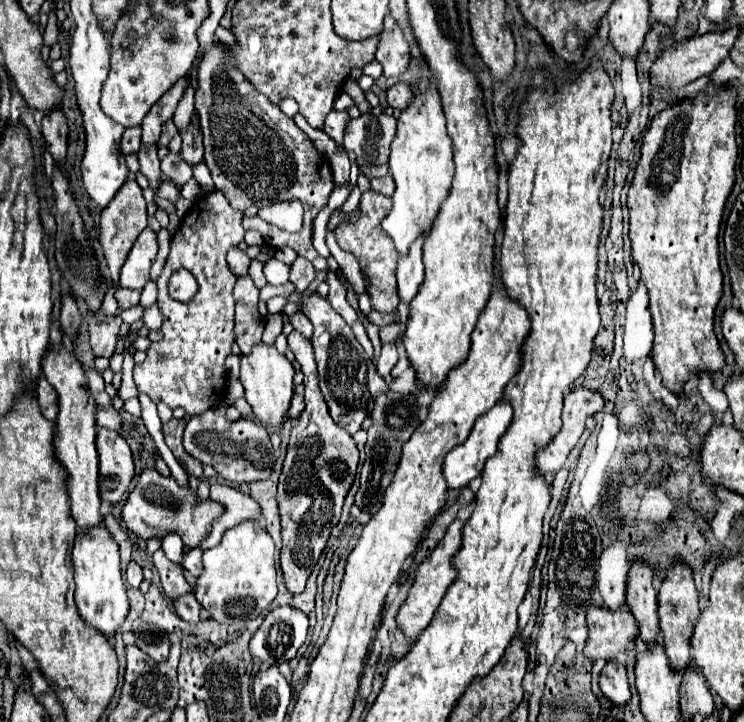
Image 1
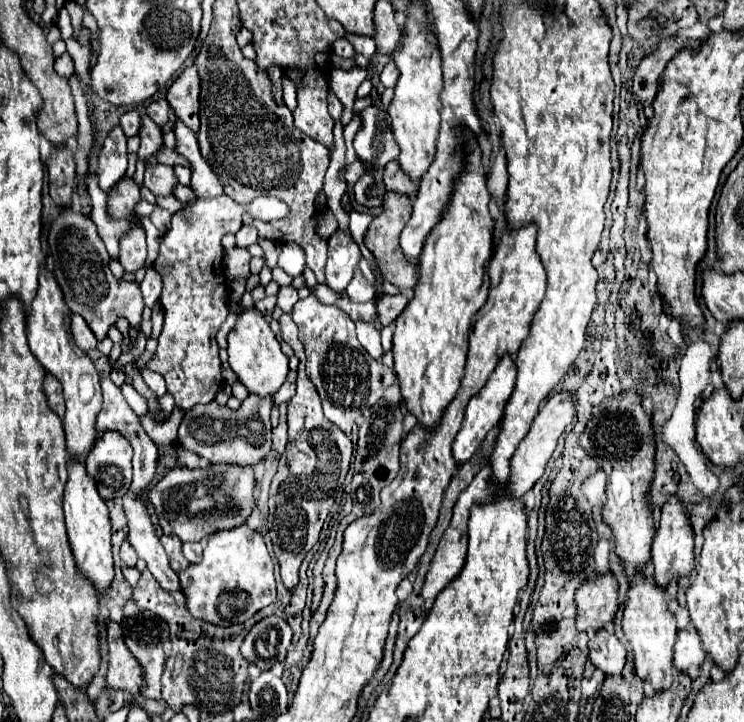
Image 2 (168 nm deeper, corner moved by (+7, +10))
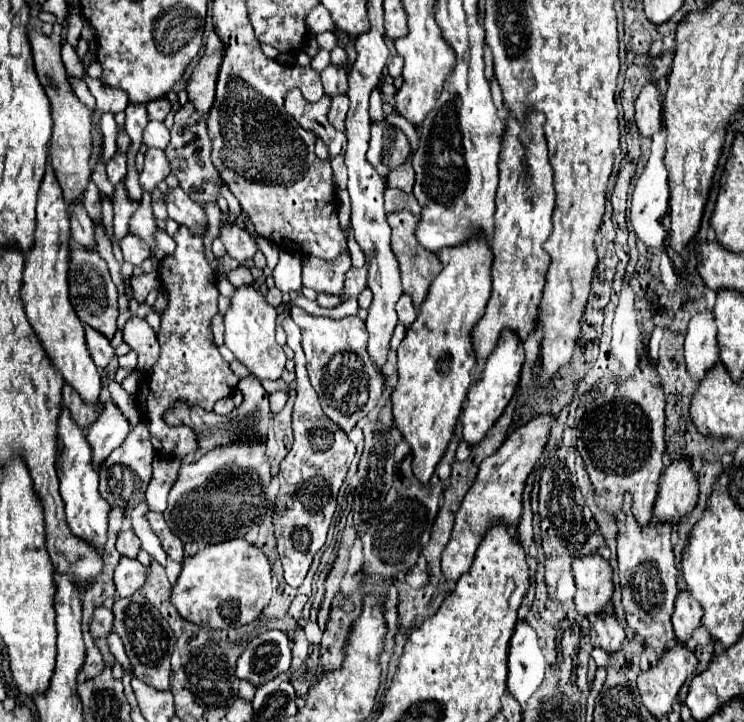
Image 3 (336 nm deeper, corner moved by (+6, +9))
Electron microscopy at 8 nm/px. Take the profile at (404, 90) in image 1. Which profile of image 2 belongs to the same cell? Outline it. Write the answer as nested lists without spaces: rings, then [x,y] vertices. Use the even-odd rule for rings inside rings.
[[[389,60],[387,66],[385,66],[383,72],[381,72],[381,84],[383,84],[385,88],[393,88],[393,86],[397,84],[397,78],[399,78],[399,70],[397,70],[395,62]]]

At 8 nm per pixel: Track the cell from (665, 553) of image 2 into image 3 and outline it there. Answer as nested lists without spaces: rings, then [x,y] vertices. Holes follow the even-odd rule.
[[[682,457],[664,467],[658,485],[658,497],[654,503],[654,517],[658,523],[678,525],[698,501],[698,477],[692,471],[692,463]]]

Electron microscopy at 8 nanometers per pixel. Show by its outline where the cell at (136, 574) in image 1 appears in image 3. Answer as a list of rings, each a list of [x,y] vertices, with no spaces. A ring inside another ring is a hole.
[[[126,529],[126,531],[118,533],[116,549],[126,557],[136,559],[136,555],[140,551],[140,543],[138,543],[138,535],[134,535],[134,529]]]

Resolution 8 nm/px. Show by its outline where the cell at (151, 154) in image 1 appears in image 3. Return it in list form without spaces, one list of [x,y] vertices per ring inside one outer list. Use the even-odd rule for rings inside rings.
[[[168,189],[166,203],[168,203],[170,219],[174,219],[178,225],[188,227],[192,235],[198,235],[198,237],[204,235],[206,225],[208,225],[206,213],[182,189]]]

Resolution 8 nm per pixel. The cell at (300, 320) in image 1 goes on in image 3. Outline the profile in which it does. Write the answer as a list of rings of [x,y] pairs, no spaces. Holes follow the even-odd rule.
[[[280,249],[280,257],[278,257],[278,265],[272,271],[272,277],[276,281],[276,287],[282,293],[292,293],[292,291],[300,291],[302,287],[302,261],[300,255],[290,251],[290,249]]]

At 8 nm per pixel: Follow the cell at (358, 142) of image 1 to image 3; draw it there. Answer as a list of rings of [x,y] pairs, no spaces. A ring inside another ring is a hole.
[[[380,121],[372,123],[372,139],[368,149],[368,161],[378,171],[378,175],[386,177],[390,171],[394,171],[398,165],[402,165],[408,155],[412,153],[412,147],[402,133],[402,129]]]

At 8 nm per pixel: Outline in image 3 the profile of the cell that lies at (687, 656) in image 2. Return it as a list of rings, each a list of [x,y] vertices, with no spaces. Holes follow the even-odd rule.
[[[682,589],[676,599],[676,609],[672,615],[676,639],[682,643],[690,643],[692,629],[700,625],[702,619],[702,607],[700,603],[690,595],[688,589]]]

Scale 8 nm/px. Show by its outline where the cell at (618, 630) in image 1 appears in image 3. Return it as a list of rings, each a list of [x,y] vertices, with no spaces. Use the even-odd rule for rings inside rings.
[[[590,553],[576,557],[572,569],[576,579],[576,609],[586,617],[594,617],[612,599],[612,567],[600,553]]]

